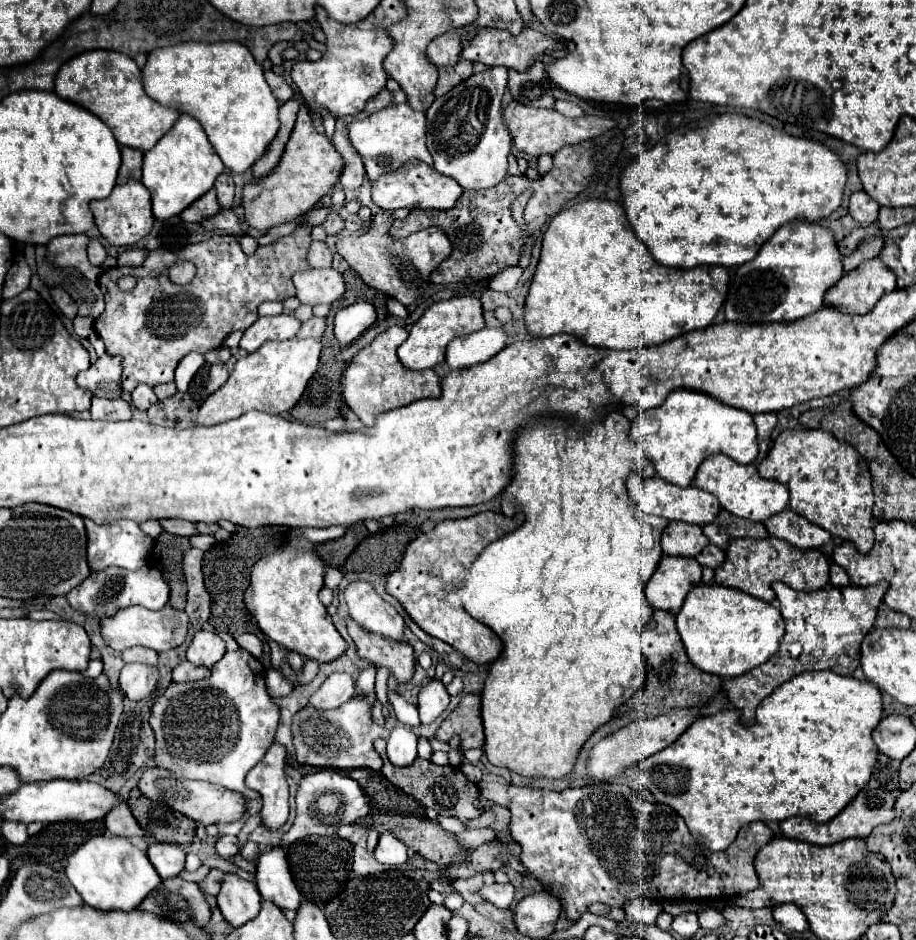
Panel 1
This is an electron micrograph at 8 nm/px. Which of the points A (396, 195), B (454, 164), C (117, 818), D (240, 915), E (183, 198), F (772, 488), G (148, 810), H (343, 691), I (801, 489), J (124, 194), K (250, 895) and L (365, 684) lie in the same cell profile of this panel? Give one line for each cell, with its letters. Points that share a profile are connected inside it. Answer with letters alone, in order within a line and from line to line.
A
B
C
D K
E
F
G
H
I
J
L

